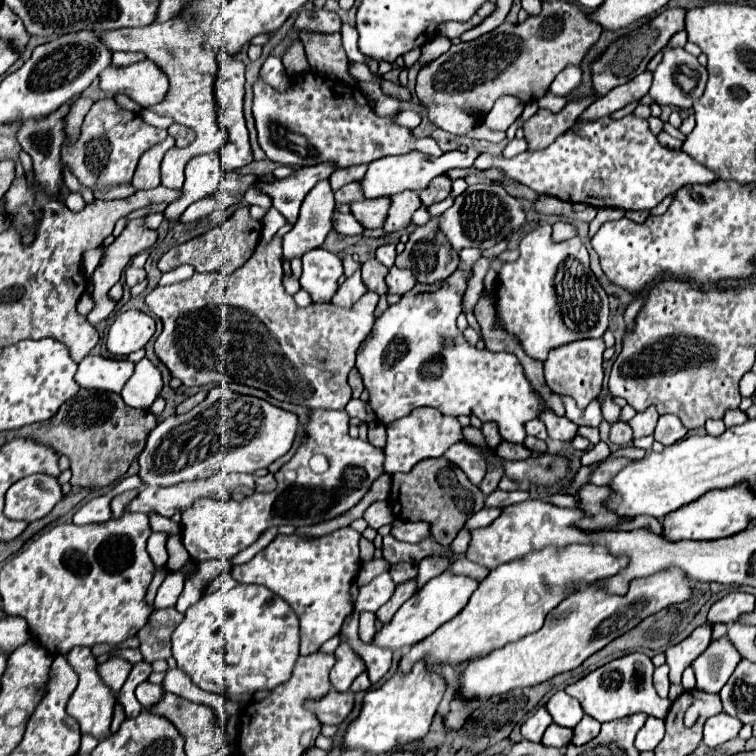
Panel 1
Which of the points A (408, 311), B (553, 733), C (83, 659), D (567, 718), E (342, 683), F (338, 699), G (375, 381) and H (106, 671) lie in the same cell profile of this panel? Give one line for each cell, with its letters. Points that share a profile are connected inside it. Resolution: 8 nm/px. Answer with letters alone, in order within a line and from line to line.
A G
B
C
D
E
F
H

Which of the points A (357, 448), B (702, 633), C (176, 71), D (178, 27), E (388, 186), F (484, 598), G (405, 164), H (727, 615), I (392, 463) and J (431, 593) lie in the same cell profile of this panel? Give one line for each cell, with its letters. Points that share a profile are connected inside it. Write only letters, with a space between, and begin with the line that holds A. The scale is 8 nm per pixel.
A
B
C D
E G
F
H
I
J

